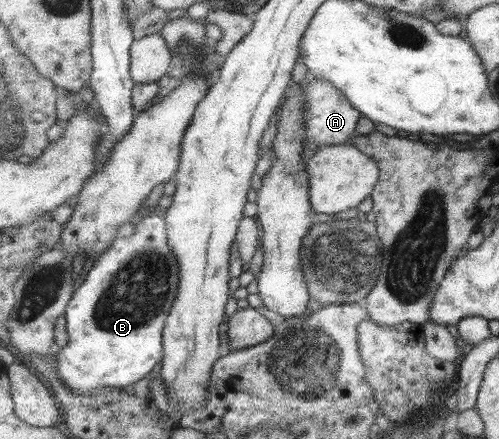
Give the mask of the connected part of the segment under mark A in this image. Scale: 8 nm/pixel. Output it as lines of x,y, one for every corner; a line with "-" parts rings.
309,77
304,81
304,101
306,101
306,112
304,112
304,123
306,123
306,138
303,140
305,146
310,143
320,146
332,144
346,144
356,135
358,124
363,118
362,112
346,99
346,96
327,80

